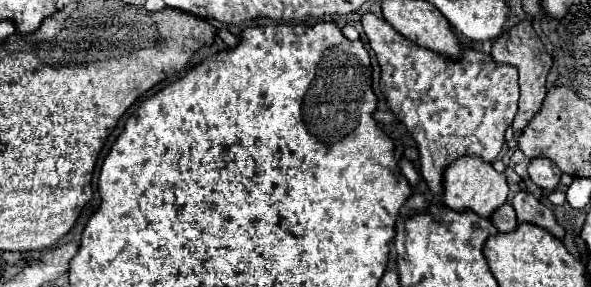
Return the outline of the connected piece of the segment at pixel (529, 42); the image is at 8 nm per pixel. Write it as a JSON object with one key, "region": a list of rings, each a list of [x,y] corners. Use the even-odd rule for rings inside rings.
{"region":[[[520,21],[518,25],[514,25],[508,33],[500,35],[498,39],[492,41],[492,59],[496,63],[506,63],[506,65],[514,65],[518,69],[518,83],[520,83],[520,103],[518,103],[518,113],[514,117],[512,129],[514,133],[520,133],[530,121],[532,117],[538,113],[544,97],[546,97],[546,77],[548,71],[552,67],[552,59],[548,57],[540,37],[536,35],[536,31],[532,29],[530,21]]]}

